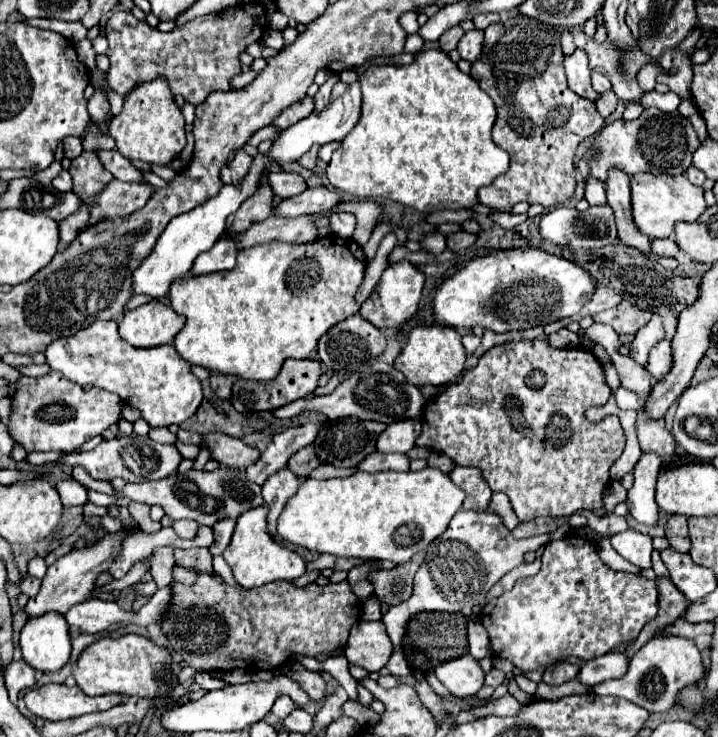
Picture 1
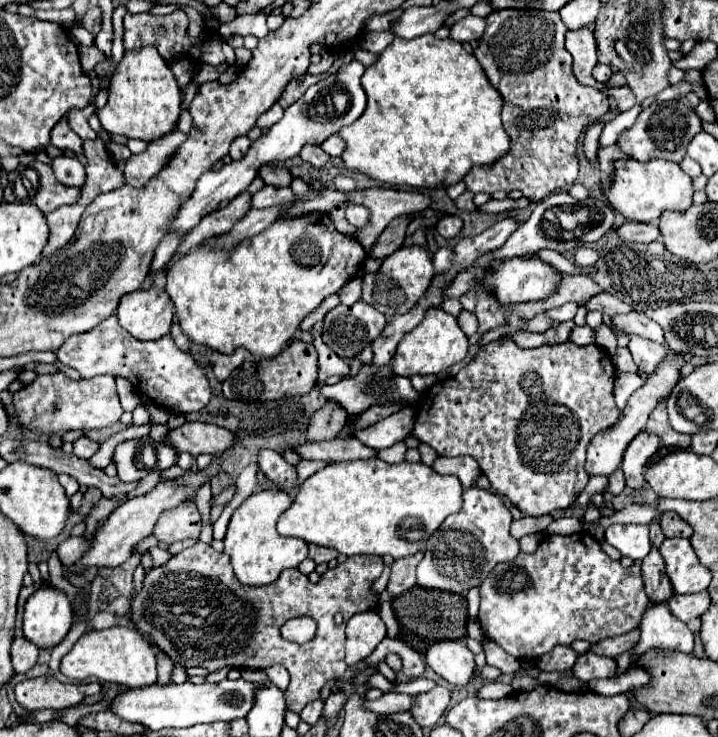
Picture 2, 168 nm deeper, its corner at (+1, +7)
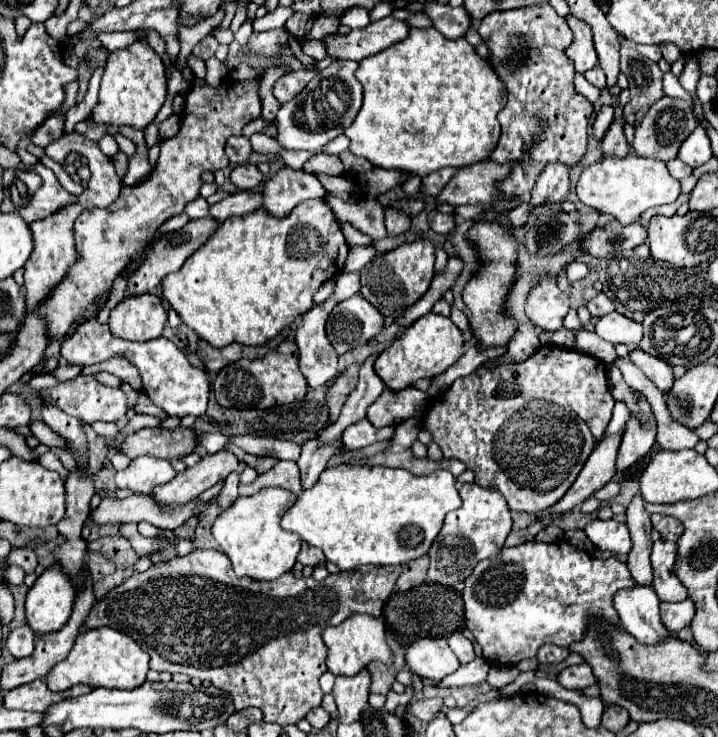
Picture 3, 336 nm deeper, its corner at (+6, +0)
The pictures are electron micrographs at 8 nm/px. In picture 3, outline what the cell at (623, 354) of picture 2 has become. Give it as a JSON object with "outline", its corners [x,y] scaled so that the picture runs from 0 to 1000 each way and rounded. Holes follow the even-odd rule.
{"outline":[[[850,423],[830,437],[830,453],[844,464],[883,472],[894,459],[894,440],[875,434],[861,423]]]}

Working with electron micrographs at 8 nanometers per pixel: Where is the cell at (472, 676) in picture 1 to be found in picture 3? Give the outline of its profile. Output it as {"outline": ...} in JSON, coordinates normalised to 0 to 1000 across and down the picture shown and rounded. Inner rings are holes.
{"outline":[[[582,866],[565,879],[563,893],[577,915],[593,917],[604,925],[613,925],[641,904],[621,866]]]}

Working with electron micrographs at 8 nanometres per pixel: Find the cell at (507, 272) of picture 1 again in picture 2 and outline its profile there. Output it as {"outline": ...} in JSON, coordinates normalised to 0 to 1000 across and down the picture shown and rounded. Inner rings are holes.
{"outline":[[[714,349],[714,351],[689,351],[675,362],[675,373],[662,381],[662,392],[673,389],[681,395],[695,414],[720,414],[720,411],[740,411],[740,408],[756,408],[767,398],[773,398],[781,387],[781,368],[776,368],[770,360],[756,357],[745,349]]]}

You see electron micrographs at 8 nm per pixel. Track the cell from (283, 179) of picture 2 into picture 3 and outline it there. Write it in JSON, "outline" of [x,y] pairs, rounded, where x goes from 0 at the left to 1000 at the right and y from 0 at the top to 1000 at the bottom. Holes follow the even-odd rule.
{"outline":[[[337,223],[337,225],[329,225],[323,233],[320,233],[320,244],[323,250],[329,250],[334,258],[351,258],[357,255],[362,247],[365,247],[365,233],[351,225],[351,223]]]}

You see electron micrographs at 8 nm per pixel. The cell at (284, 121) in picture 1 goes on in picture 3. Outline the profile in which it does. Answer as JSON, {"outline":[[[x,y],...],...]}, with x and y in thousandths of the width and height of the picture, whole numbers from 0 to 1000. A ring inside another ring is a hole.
{"outline":[[[412,95],[412,98],[404,98],[404,100],[396,100],[384,109],[382,114],[382,130],[390,141],[407,136],[415,125],[421,125],[421,119],[437,106],[437,95]]]}

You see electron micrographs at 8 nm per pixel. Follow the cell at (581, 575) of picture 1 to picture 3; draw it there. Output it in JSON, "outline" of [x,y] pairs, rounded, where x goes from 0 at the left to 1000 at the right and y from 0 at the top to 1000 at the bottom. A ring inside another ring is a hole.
{"outline":[[[733,735],[716,744],[702,741],[688,757],[669,760],[655,782],[646,787],[646,847],[657,855],[660,866],[671,877],[671,890],[682,901],[721,901],[724,896],[744,893],[758,874],[794,877],[811,868],[816,847],[825,839],[847,839],[861,847],[861,836],[852,822],[855,803],[864,798],[880,798],[886,790],[877,782],[869,763],[858,757],[825,757],[805,749],[794,735]]]}

